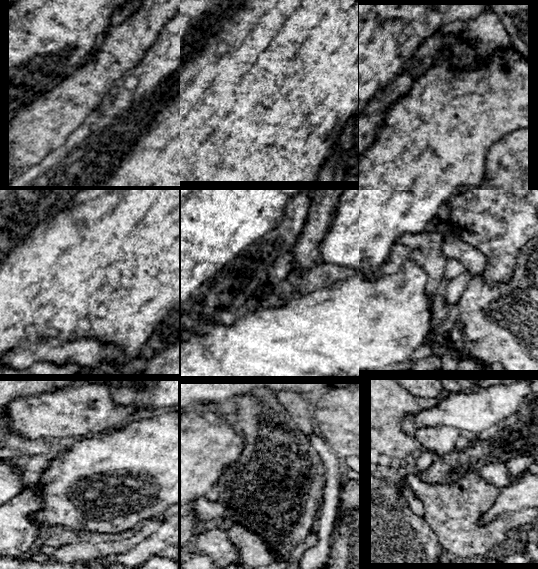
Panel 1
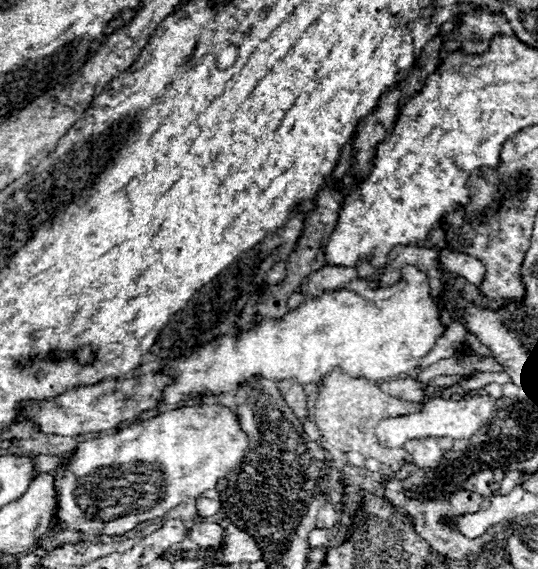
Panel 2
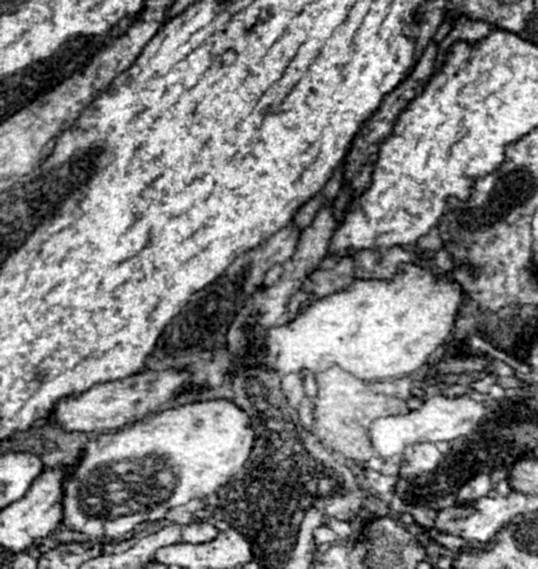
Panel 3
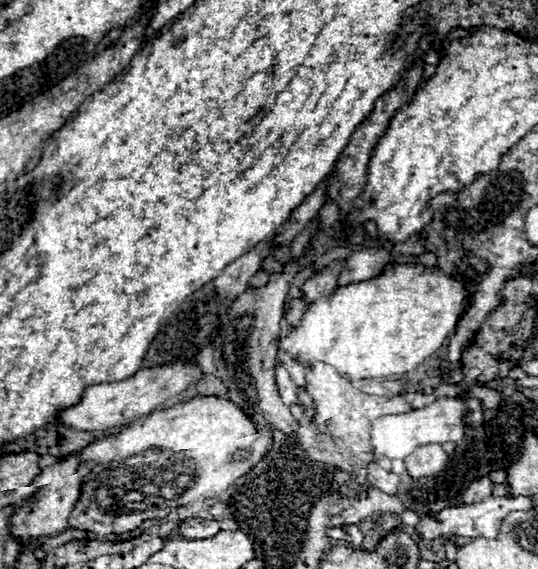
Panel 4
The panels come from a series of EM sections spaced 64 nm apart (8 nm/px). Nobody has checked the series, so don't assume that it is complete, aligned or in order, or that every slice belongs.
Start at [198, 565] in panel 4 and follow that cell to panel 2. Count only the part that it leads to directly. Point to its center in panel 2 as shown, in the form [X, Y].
[240, 548]

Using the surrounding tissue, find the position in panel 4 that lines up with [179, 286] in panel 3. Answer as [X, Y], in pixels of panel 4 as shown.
[171, 288]

